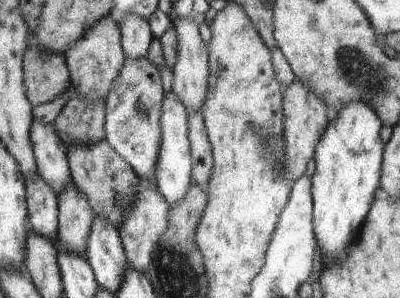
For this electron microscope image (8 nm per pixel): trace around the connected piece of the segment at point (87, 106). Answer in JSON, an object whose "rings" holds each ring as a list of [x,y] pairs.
{"rings":[[[71,97],[55,119],[56,135],[66,144],[96,143],[106,138],[107,105],[103,99]]]}

